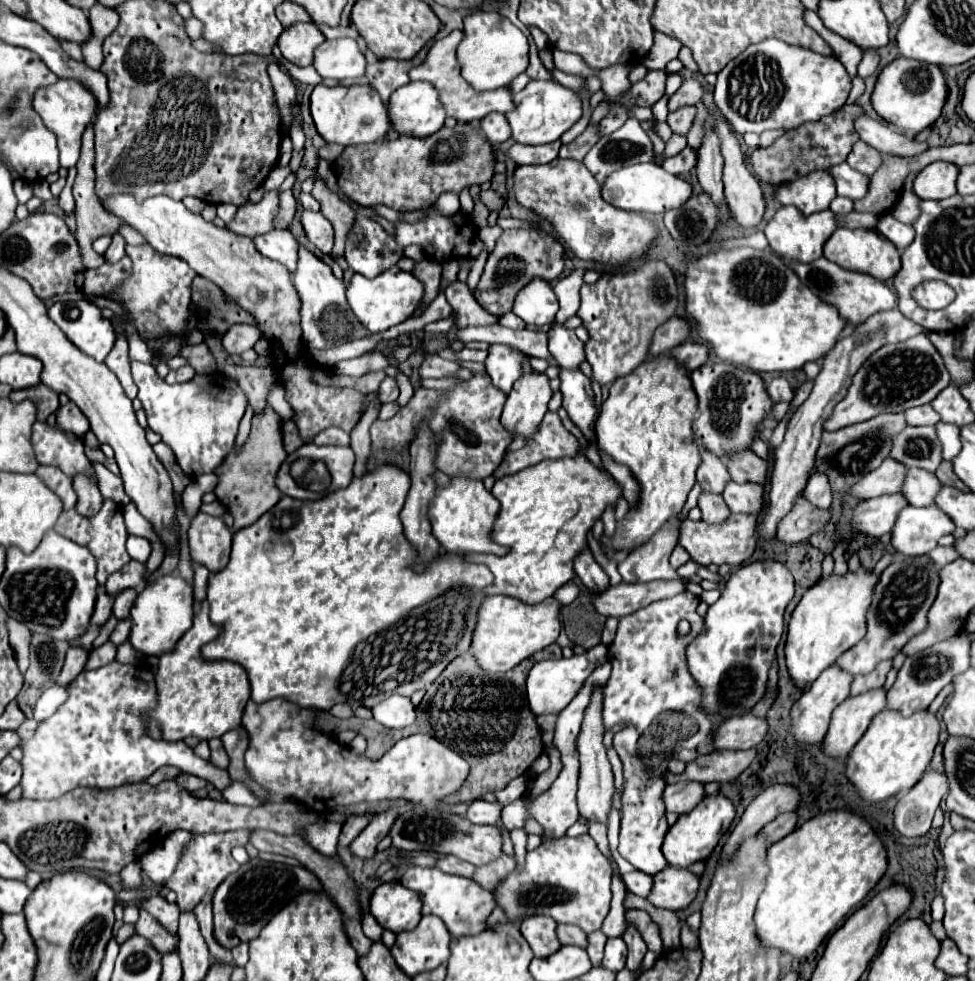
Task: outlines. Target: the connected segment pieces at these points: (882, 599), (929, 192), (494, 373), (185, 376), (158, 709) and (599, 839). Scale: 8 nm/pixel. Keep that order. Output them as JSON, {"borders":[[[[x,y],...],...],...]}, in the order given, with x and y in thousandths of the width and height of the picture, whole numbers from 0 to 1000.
{"borders":[[[[920,567],[916,575],[912,575],[906,585],[902,587],[902,593],[895,603],[895,614],[889,622],[889,646],[885,652],[881,652],[869,667],[861,671],[861,681],[869,687],[883,689],[893,687],[899,679],[899,675],[916,673],[922,663],[941,646],[945,646],[951,640],[951,622],[955,620],[959,608],[961,608],[963,587],[961,579],[953,571],[953,567]]],[[[957,165],[949,169],[938,186],[936,196],[947,204],[969,204],[982,198],[982,169],[975,165]]],[[[504,351],[502,363],[497,367],[497,377],[504,383],[504,389],[516,402],[526,398],[526,391],[534,385],[534,367],[538,361],[530,355],[518,351]]],[[[186,373],[184,377],[174,379],[169,387],[172,390],[176,390],[176,387],[179,389],[194,389],[196,385],[198,385],[198,381],[200,381],[200,377],[196,375],[196,373]]],[[[212,624],[200,626],[198,638],[186,648],[175,665],[163,669],[163,683],[159,689],[161,716],[155,730],[163,736],[165,750],[171,756],[186,756],[194,750],[204,754],[227,752],[233,744],[247,738],[251,718],[255,716],[253,685],[237,675],[212,675],[206,671],[206,661],[225,646]]],[[[604,838],[604,850],[606,850],[606,854],[612,858],[614,866],[618,869],[618,873],[621,873],[621,875],[625,875],[625,873],[627,873],[627,869],[625,869],[625,858],[623,858],[623,844],[621,844],[618,840]]]]}

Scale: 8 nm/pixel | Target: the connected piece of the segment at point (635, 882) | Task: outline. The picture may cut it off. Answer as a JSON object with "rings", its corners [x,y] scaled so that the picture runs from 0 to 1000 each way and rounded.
{"rings":[[[649,887],[649,889],[639,891],[639,897],[641,897],[643,907],[649,909],[649,911],[653,911],[653,913],[657,913],[657,915],[662,915],[666,911],[668,899],[670,899],[668,893],[664,893],[664,891],[655,889],[655,887]]]}

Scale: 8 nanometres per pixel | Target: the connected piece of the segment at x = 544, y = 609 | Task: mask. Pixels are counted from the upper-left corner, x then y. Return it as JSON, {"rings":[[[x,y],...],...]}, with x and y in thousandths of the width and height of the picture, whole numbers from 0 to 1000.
{"rings":[[[499,608],[491,620],[489,626],[489,638],[487,638],[487,646],[485,646],[485,654],[483,654],[483,667],[487,667],[489,677],[499,683],[499,685],[520,685],[524,681],[528,681],[532,675],[536,675],[538,671],[547,669],[549,665],[561,661],[563,656],[567,656],[573,648],[575,636],[573,636],[573,616],[569,610],[561,610],[559,614],[551,616],[551,618],[543,618],[536,616],[528,610],[522,608]]]}

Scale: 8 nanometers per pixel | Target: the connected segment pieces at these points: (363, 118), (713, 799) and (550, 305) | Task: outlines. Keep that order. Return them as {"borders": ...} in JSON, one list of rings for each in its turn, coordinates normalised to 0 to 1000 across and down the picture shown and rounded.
{"borders":[[[[323,88],[319,96],[319,118],[323,122],[323,130],[333,145],[350,147],[350,149],[366,149],[366,147],[381,147],[395,141],[401,133],[399,114],[385,96],[385,90],[374,88]]],[[[742,809],[723,811],[707,830],[696,832],[696,836],[686,844],[680,858],[680,873],[688,883],[696,885],[705,885],[711,879],[725,877],[731,864],[737,860],[739,852],[748,846],[752,834],[754,834],[754,822],[750,820],[748,813],[744,813]]],[[[547,285],[536,296],[532,296],[526,312],[526,318],[543,332],[567,330],[571,316],[571,304],[565,290],[559,285]]]]}

